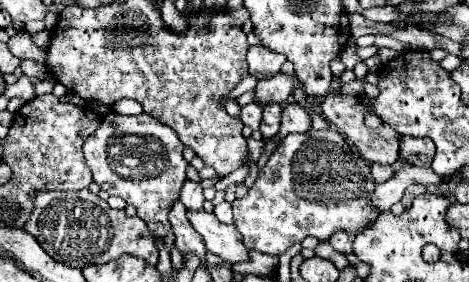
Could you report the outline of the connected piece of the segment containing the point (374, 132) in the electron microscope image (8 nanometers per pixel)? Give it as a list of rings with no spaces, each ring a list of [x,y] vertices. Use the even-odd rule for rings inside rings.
[[[363,80],[347,82],[337,92],[327,94],[323,98],[323,102],[321,102],[321,112],[323,112],[325,120],[329,120],[331,124],[335,124],[337,130],[345,138],[353,140],[353,144],[357,146],[361,158],[365,158],[367,162],[371,162],[371,164],[383,164],[383,166],[397,162],[397,158],[399,158],[397,156],[397,140],[399,140],[399,134],[389,124],[385,124],[385,122],[379,128],[367,128],[365,122],[363,122],[365,120],[365,114],[367,112],[373,112],[373,102],[365,94],[365,82]]]

